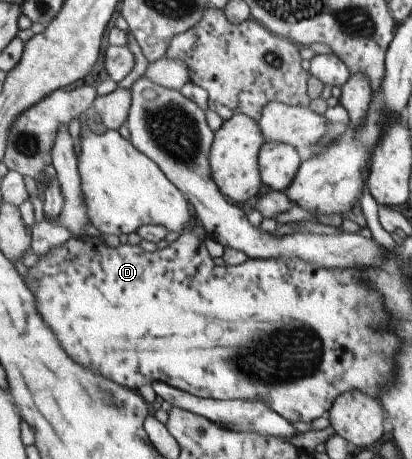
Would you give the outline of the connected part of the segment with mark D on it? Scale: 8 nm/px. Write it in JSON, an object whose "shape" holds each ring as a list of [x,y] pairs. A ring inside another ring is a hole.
{"shape":[[[189,231],[179,234],[178,238],[169,245],[153,252],[144,251],[139,245],[128,245],[128,243],[119,244],[115,248],[107,247],[104,241],[96,237],[70,237],[64,244],[50,248],[48,252],[37,256],[36,264],[27,268],[26,276],[22,278],[33,294],[38,314],[42,314],[42,320],[52,330],[52,334],[58,334],[56,340],[60,342],[68,358],[96,372],[97,375],[133,391],[137,391],[137,388],[144,384],[160,381],[205,399],[208,397],[222,400],[240,397],[258,398],[285,421],[311,422],[314,418],[326,415],[333,400],[342,393],[358,391],[378,399],[378,388],[384,386],[384,382],[392,380],[390,376],[392,376],[392,364],[394,364],[394,352],[396,352],[396,336],[388,332],[386,324],[390,318],[384,314],[380,306],[380,294],[376,294],[376,290],[370,290],[366,286],[361,272],[355,268],[320,268],[298,257],[261,259],[248,257],[236,266],[217,267],[212,263],[212,257],[207,253],[205,246]],[[234,376],[242,376],[246,382],[258,380],[258,392],[256,394],[234,392],[236,396],[232,392],[226,392],[226,386]]]}

